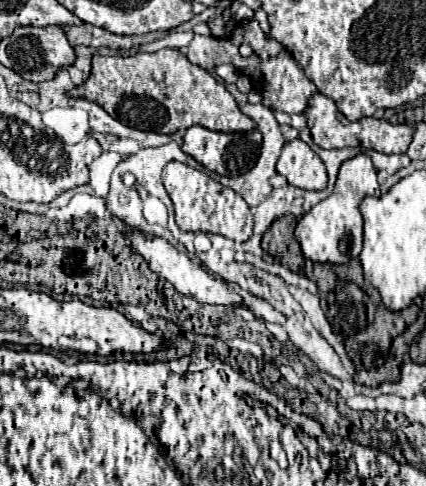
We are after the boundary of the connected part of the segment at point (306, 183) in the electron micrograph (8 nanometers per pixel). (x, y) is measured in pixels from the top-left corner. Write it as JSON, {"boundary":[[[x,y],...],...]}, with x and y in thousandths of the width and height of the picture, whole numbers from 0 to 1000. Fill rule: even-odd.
{"boundary":[[[707,286],[664,298],[660,323],[650,331],[650,356],[702,389],[754,393],[768,385],[768,348],[758,331]]]}

